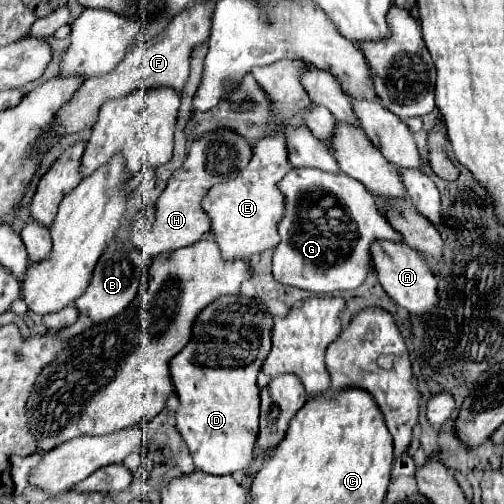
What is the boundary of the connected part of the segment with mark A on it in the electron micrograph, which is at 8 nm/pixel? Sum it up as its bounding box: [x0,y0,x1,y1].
[372,241,438,315]

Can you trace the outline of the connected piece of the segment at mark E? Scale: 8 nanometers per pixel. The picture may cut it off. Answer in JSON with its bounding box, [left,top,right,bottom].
[202,135,292,261]

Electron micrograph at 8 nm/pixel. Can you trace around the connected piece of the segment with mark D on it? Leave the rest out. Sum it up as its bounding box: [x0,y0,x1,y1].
[170,295,272,475]

